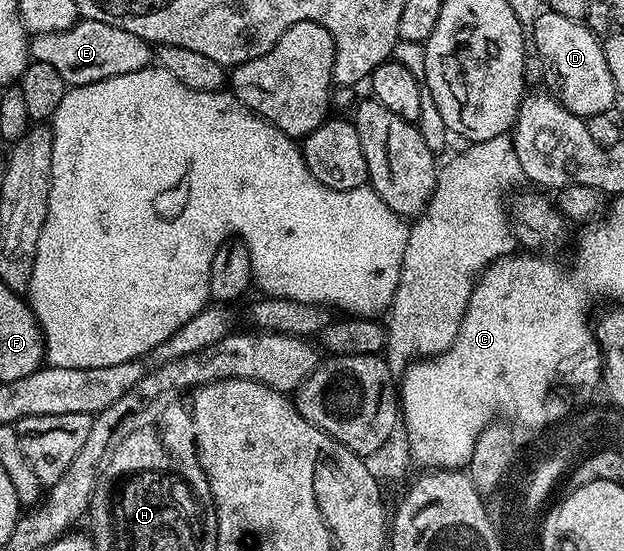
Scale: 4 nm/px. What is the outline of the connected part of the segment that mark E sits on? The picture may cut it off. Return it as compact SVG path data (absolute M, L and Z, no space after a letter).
M87 19L77 20L66 31L35 34L29 40L28 52L32 61L54 67L68 87L114 79L114 75L130 75L130 71L149 68L154 61L153 46L138 35L130 35L130 31L122 31L122 27L110 27L110 23Z

